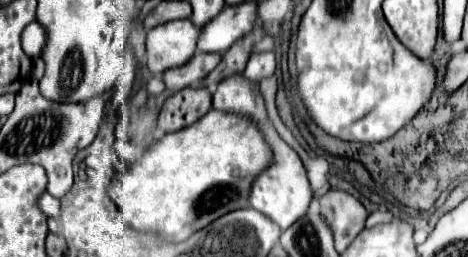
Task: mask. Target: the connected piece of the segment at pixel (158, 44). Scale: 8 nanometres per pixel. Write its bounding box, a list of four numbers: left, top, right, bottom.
[146,19,200,75]

